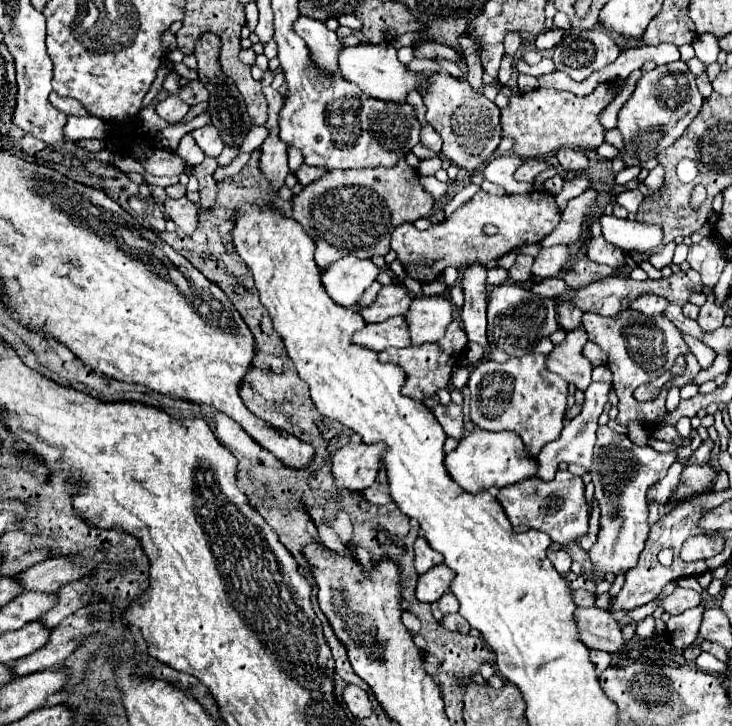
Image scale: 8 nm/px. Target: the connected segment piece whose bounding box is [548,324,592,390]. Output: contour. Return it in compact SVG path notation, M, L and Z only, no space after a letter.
M580 324L566 334L566 340L560 346L554 346L554 352L548 358L548 370L572 382L578 390L586 390L590 386L592 364L582 356L582 348L586 342L586 330Z

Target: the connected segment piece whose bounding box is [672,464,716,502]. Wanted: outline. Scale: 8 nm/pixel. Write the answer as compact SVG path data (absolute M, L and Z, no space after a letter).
M690 464L690 466L684 468L682 486L678 486L678 490L676 490L672 500L678 502L678 500L686 500L690 496L696 496L696 494L708 490L714 482L716 482L716 474L710 468L710 464L704 464L704 466Z

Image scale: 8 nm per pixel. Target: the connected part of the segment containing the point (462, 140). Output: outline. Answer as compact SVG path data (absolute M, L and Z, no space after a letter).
M442 72L430 74L428 84L420 86L418 90L428 108L428 124L432 124L444 140L442 156L468 172L482 168L502 140L500 108L490 102L482 92L474 92L466 80L456 80Z

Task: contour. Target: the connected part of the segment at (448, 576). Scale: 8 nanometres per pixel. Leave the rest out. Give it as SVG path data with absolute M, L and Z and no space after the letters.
M438 564L420 576L416 586L416 598L420 602L436 602L450 590L450 582L454 580L454 572L446 564Z

